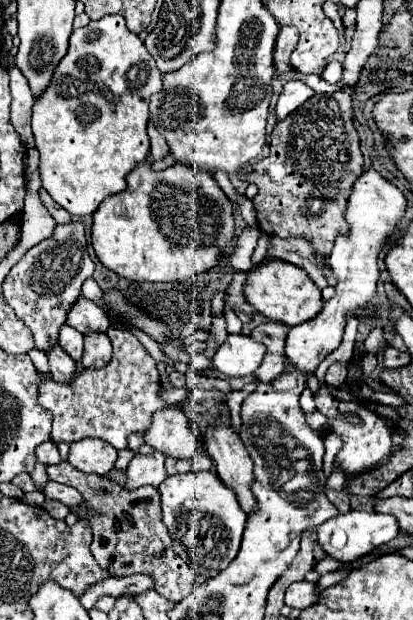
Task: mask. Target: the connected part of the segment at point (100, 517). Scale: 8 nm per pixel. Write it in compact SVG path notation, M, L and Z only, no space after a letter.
M67 461L47 467L49 479L75 487L83 495L79 509L91 515L85 521L93 529L91 553L99 567L103 567L113 577L125 577L143 573L153 577L153 589L167 597L169 601L183 601L193 591L193 581L197 573L173 551L167 527L161 523L161 501L159 491L151 485L139 489L127 489L105 475L87 475Z

